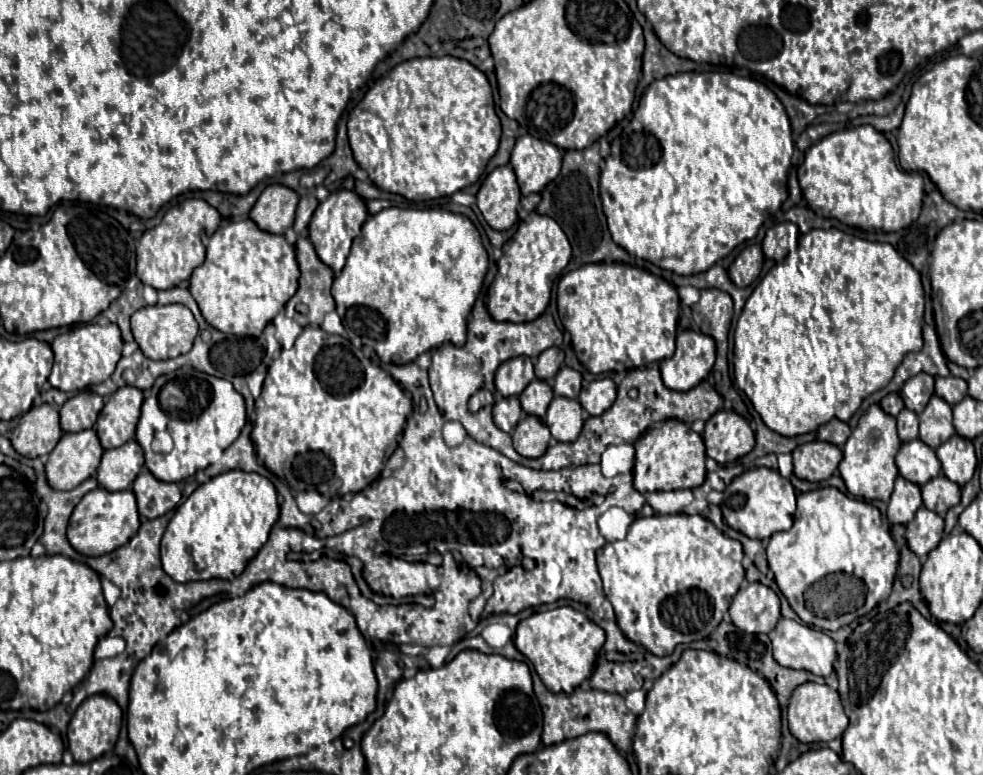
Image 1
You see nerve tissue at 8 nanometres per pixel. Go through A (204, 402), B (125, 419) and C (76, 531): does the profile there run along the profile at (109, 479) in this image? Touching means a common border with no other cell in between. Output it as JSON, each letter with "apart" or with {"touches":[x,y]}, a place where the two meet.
{"A":{"touches":[142,450]},"B":{"touches":[120,445]},"C":{"touches":[113,491]}}

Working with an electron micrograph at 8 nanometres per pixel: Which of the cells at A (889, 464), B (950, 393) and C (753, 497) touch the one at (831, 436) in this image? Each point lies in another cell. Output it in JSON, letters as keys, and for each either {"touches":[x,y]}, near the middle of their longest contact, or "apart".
{"A":{"touches":[846,439]},"B":"apart","C":"apart"}

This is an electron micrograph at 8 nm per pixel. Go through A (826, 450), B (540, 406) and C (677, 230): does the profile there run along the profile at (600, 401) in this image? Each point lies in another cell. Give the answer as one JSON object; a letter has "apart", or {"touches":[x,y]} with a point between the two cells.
{"A":"apart","B":"apart","C":"apart"}

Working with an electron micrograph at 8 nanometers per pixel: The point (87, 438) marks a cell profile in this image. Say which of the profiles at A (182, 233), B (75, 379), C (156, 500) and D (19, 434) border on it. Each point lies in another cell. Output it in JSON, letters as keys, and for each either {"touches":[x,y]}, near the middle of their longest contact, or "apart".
{"A":"apart","B":"apart","C":"apart","D":{"touches":[55,446]}}

